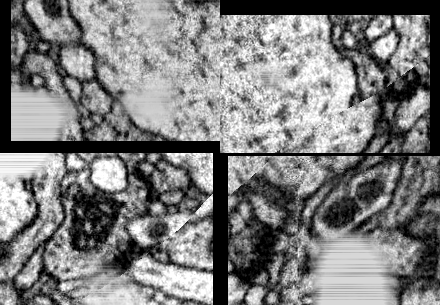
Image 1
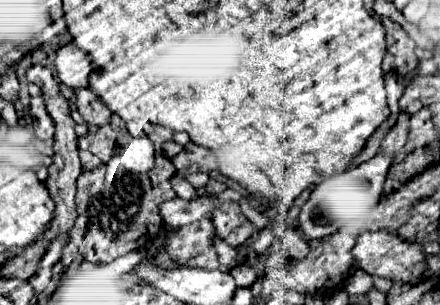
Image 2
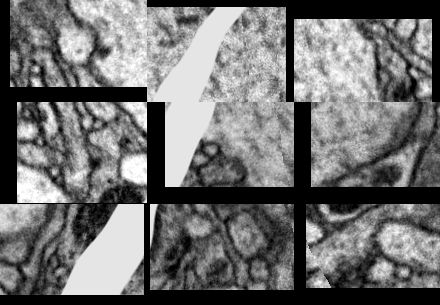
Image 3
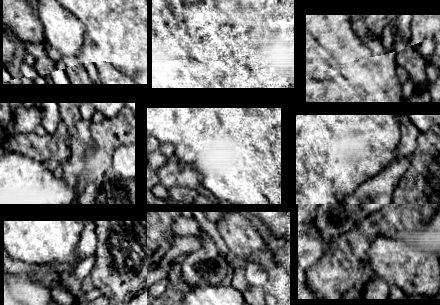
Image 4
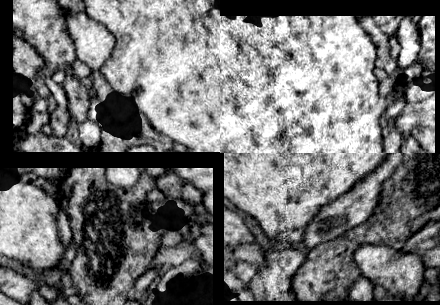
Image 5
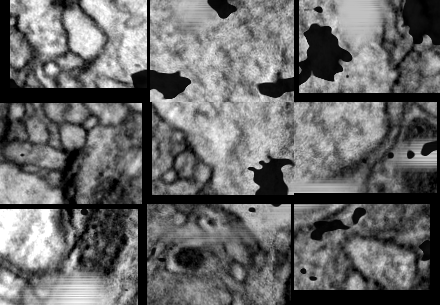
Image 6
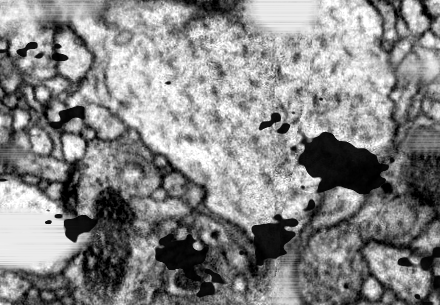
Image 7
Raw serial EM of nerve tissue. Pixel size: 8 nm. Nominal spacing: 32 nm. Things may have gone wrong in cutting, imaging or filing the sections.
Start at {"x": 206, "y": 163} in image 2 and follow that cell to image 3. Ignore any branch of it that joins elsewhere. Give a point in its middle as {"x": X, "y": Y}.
{"x": 218, "y": 171}

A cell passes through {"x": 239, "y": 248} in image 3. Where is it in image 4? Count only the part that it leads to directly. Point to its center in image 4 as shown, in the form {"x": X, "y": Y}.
{"x": 238, "y": 231}

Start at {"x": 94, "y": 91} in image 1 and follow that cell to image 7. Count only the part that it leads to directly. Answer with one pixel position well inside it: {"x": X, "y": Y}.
{"x": 108, "y": 128}

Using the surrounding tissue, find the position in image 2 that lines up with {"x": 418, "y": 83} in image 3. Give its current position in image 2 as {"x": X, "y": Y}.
{"x": 422, "y": 62}

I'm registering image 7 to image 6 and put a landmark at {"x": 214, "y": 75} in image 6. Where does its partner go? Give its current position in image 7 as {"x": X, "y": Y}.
{"x": 203, "y": 87}

